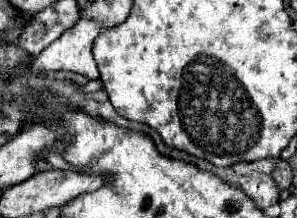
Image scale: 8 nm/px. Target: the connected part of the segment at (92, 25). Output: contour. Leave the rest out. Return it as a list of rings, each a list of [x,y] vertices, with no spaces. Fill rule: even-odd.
[[[82,18],[36,56],[36,60],[32,62],[32,72],[38,74],[50,70],[70,70],[96,80],[100,74],[92,56],[92,44],[102,32],[104,24],[100,24],[98,20]]]

